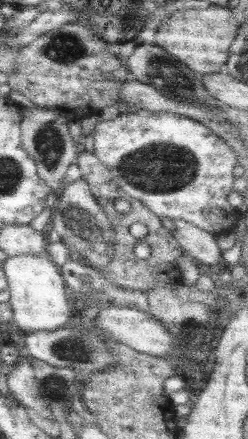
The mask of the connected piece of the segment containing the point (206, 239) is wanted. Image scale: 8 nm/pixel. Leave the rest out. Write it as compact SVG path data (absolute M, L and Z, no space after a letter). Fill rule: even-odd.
M161 219L161 223L177 240L184 255L201 261L215 270L224 270L222 253L217 246L217 235L182 219Z

